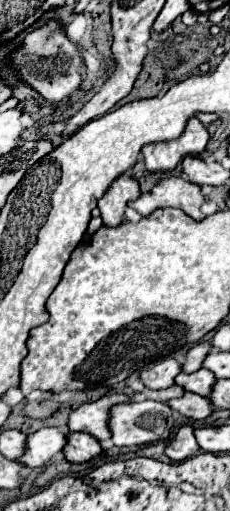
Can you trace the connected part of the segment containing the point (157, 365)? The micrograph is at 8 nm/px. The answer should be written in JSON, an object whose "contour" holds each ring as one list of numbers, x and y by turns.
{"contour":[[164,358,164,360,158,360,142,368,140,382,152,390,168,388,168,386,174,386,174,376,180,372,182,372,180,362,176,362,174,358]]}

